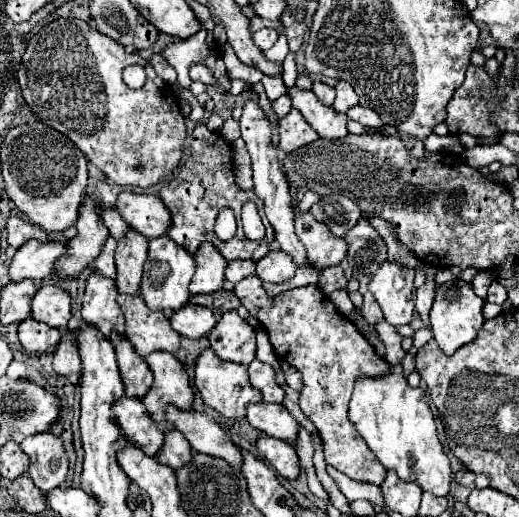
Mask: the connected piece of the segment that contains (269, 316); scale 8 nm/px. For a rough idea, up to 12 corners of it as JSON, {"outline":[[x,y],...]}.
{"outline":[[314,285],[272,303],[234,293],[302,373],[300,409],[326,463],[380,485],[386,469],[348,419],[358,377],[390,363]]}

